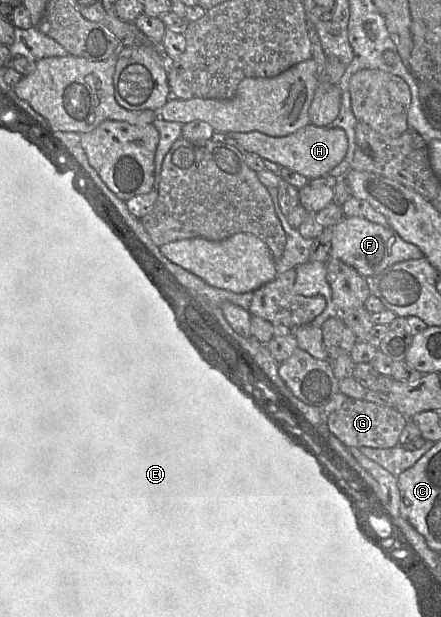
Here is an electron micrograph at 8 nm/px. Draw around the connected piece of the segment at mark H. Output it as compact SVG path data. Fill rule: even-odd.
M312 123L284 137L272 137L258 131L225 134L238 142L242 148L238 150L242 154L243 152L255 153L263 159L305 176L308 180L327 176L344 159L348 149L348 138L343 129L318 127Z

